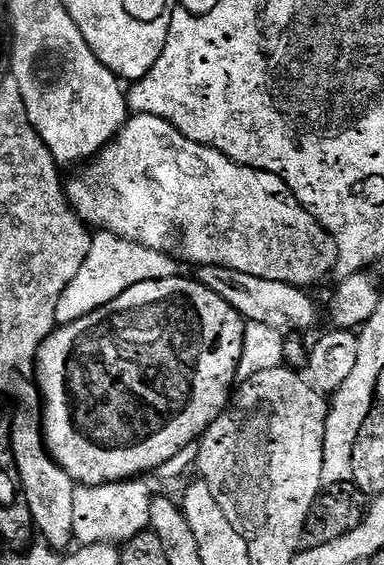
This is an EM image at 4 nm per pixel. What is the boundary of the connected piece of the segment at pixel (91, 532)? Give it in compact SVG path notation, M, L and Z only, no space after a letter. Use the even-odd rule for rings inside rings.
M137 477L100 485L78 485L74 493L73 538L81 545L98 543L125 543L149 528L150 505L154 498L149 480Z

